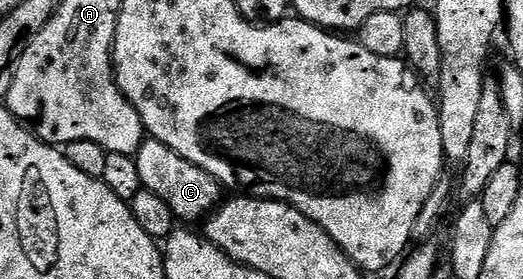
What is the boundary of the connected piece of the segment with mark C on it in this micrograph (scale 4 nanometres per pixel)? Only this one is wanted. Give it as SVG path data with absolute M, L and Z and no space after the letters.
M150 137L144 138L139 146L139 152L134 155L137 161L137 170L141 172L141 181L143 190L149 193L157 193L169 209L173 209L176 220L185 222L187 225L195 225L200 221L206 220L211 212L218 208L221 200L224 198L225 191L221 184L215 180L205 169L193 165L193 161L185 161L169 145Z

